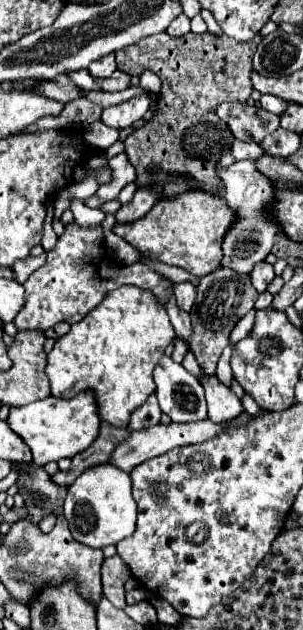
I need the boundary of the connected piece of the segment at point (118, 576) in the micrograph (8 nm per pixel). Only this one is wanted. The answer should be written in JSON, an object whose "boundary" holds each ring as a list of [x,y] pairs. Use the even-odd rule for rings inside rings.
{"boundary":[[[113,555],[111,559],[103,561],[101,573],[103,573],[103,595],[117,609],[125,609],[127,601],[125,601],[125,589],[123,589],[123,585],[131,577],[129,567],[123,563],[123,559],[119,555]]]}

